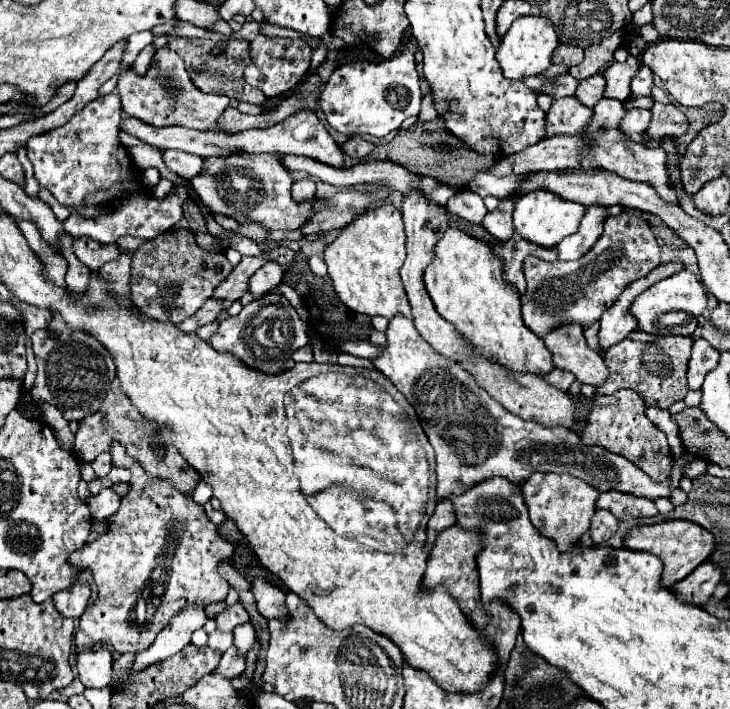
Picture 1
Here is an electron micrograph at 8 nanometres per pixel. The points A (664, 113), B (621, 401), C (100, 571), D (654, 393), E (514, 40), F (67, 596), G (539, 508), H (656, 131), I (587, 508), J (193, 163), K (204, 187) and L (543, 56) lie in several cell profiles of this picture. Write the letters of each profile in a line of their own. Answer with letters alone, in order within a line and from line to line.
A H
B
C
D
E L
F
G I
J
K

